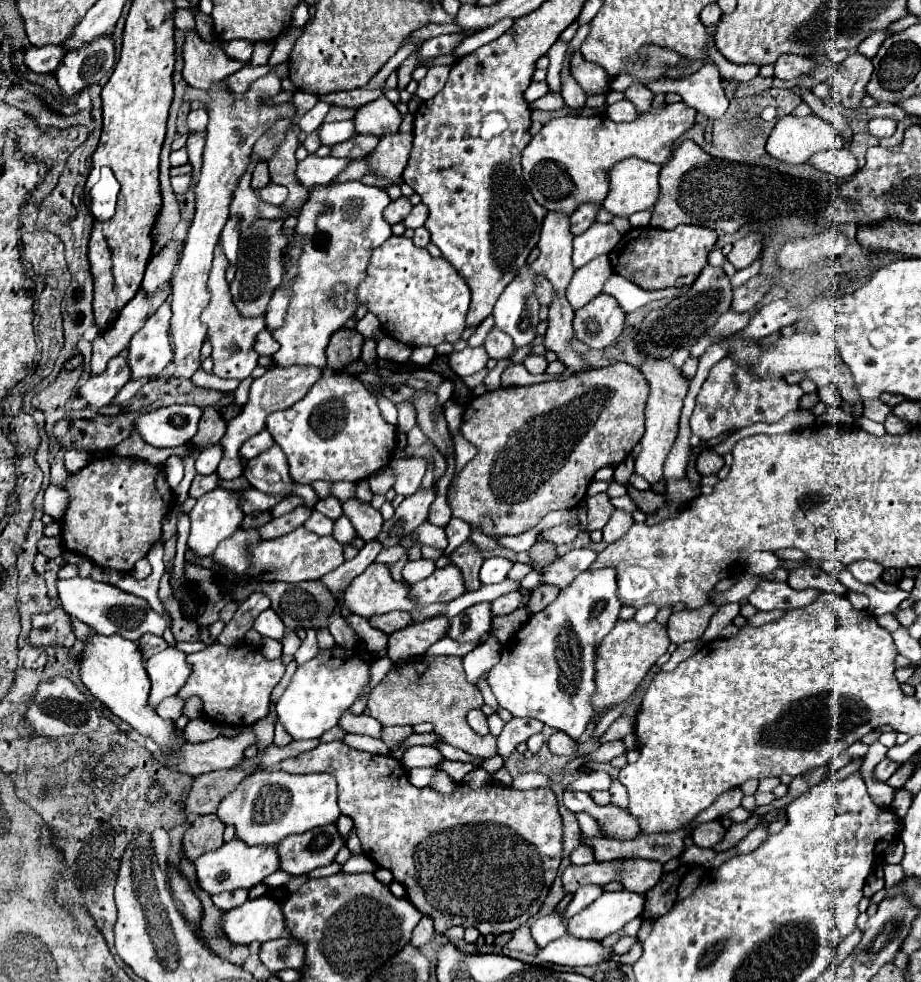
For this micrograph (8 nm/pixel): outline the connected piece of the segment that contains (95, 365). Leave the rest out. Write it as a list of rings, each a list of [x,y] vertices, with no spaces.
[[[165,289],[165,293],[157,293],[157,297],[151,299],[145,297],[145,293],[141,291],[135,293],[135,297],[119,311],[119,317],[95,337],[93,357],[89,363],[91,377],[101,375],[107,369],[109,359],[117,357],[123,349],[129,347],[129,337],[133,337],[133,333],[141,329],[145,319],[149,319],[165,303],[167,295],[169,289]]]

